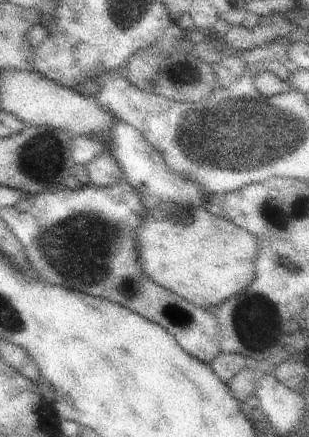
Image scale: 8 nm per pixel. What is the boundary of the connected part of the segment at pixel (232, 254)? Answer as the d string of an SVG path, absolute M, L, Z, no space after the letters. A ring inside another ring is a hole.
M161 203L151 211L143 207L141 225L135 231L135 243L137 243L141 271L159 287L165 287L167 291L187 299L189 303L193 303L203 311L209 309L213 311L229 297L243 293L255 275L253 263L257 257L257 239L249 231L233 225L217 211L191 207L191 205L177 205L177 203Z

